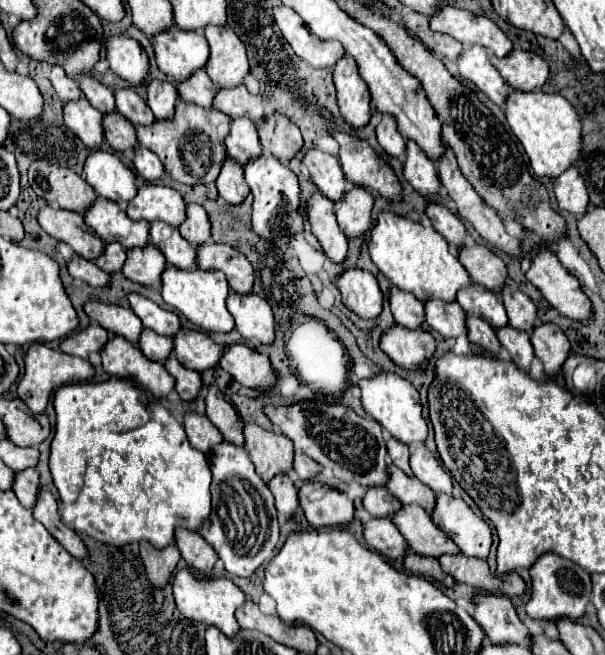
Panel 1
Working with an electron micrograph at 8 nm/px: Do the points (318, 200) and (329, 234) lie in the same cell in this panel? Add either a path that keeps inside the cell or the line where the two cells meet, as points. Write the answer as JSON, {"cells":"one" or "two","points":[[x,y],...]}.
{"cells":"one","points":[[325,219]]}

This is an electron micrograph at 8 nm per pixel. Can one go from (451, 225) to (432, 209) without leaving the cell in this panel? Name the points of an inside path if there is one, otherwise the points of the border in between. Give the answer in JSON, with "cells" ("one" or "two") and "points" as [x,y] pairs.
{"cells":"one","points":[[444,219]]}

